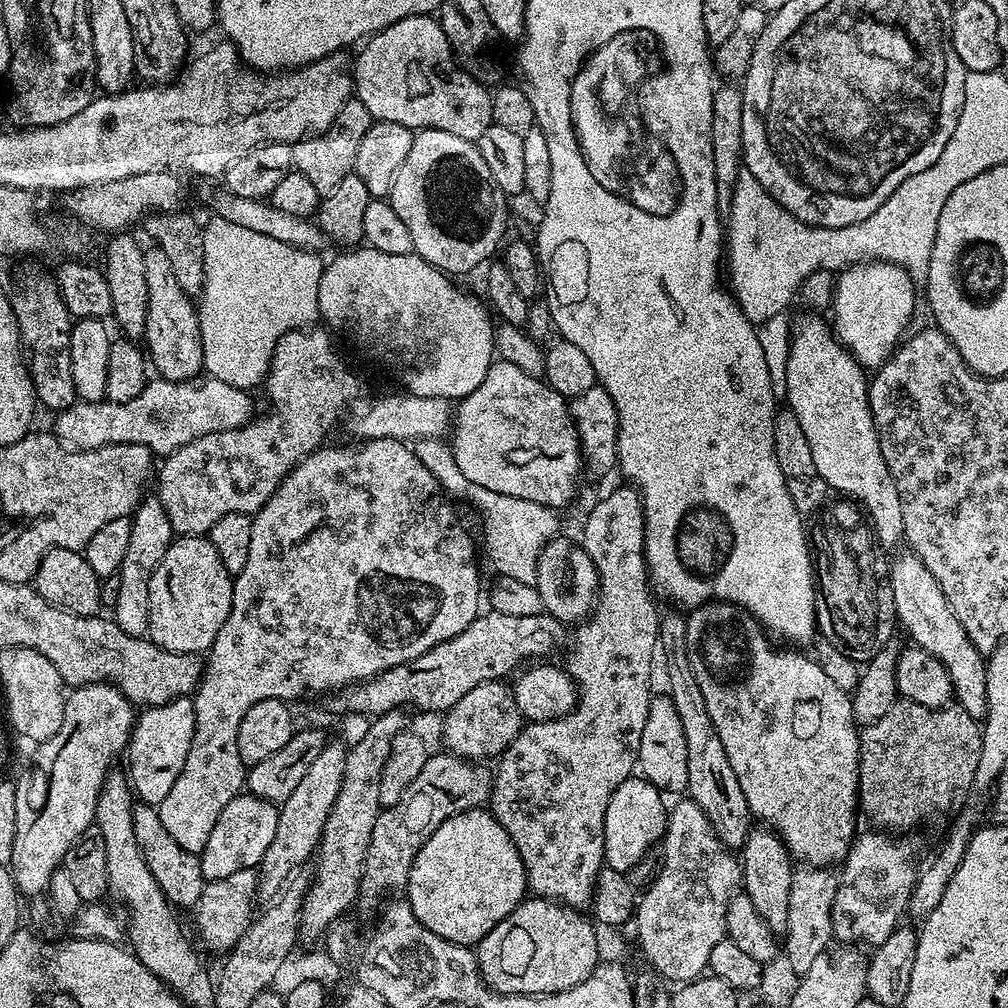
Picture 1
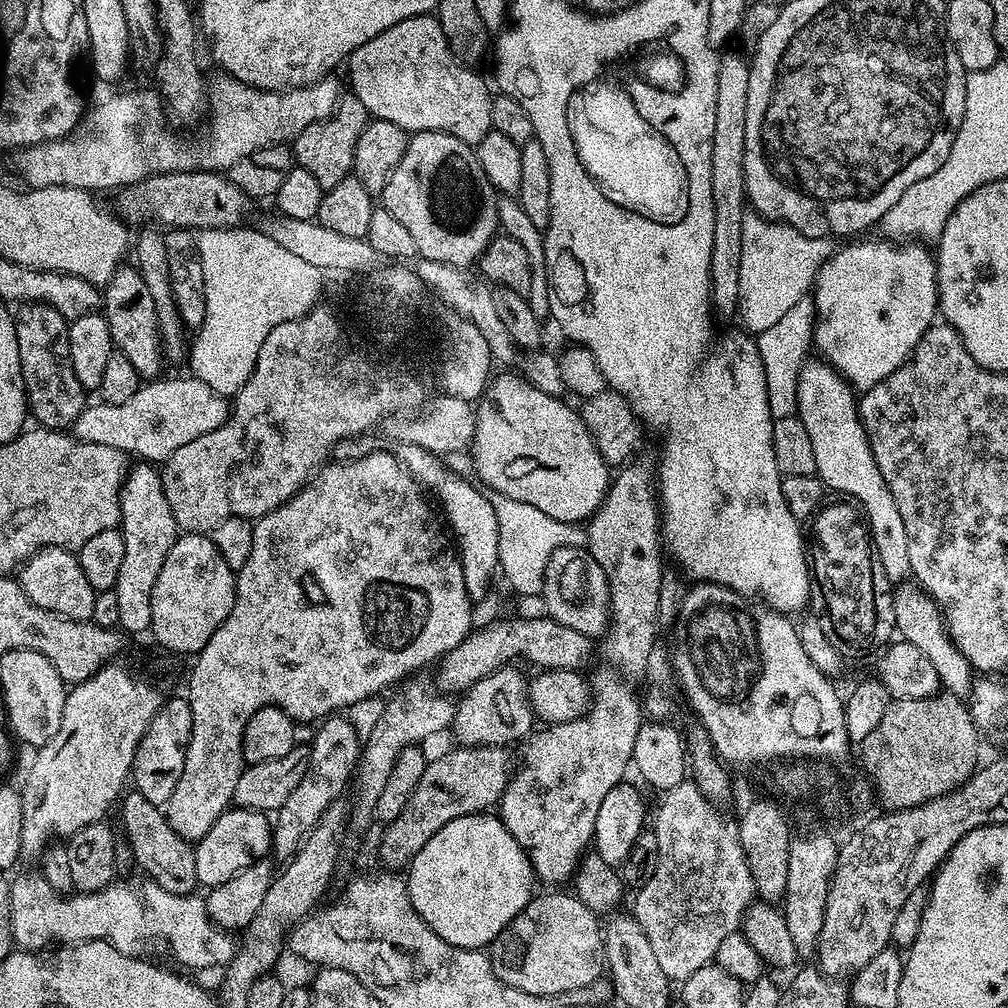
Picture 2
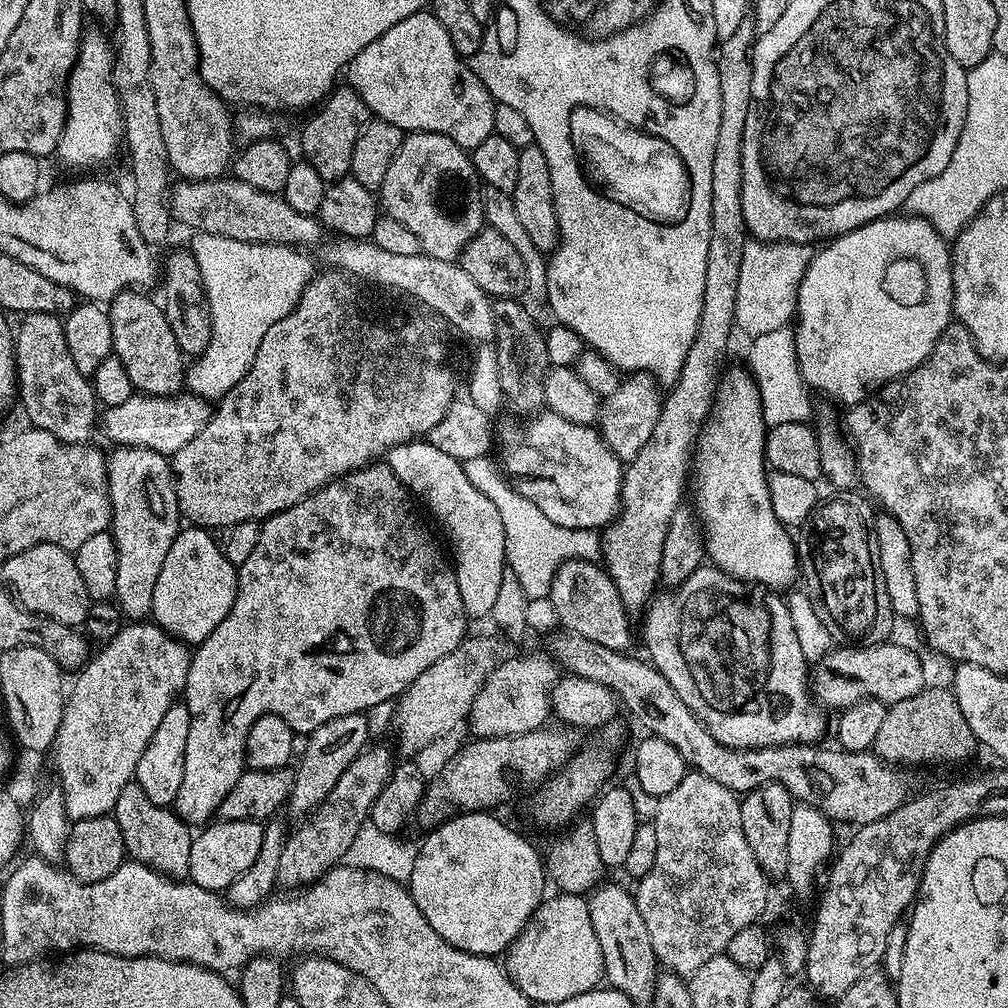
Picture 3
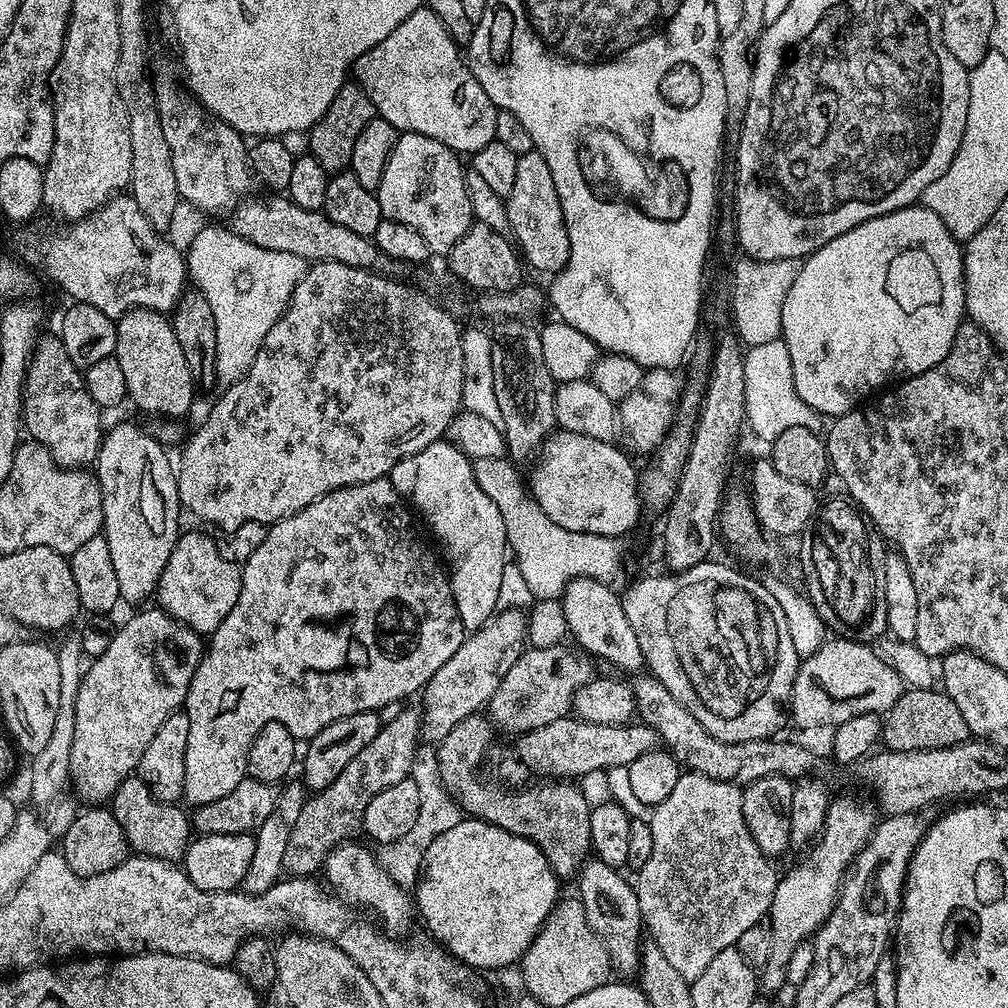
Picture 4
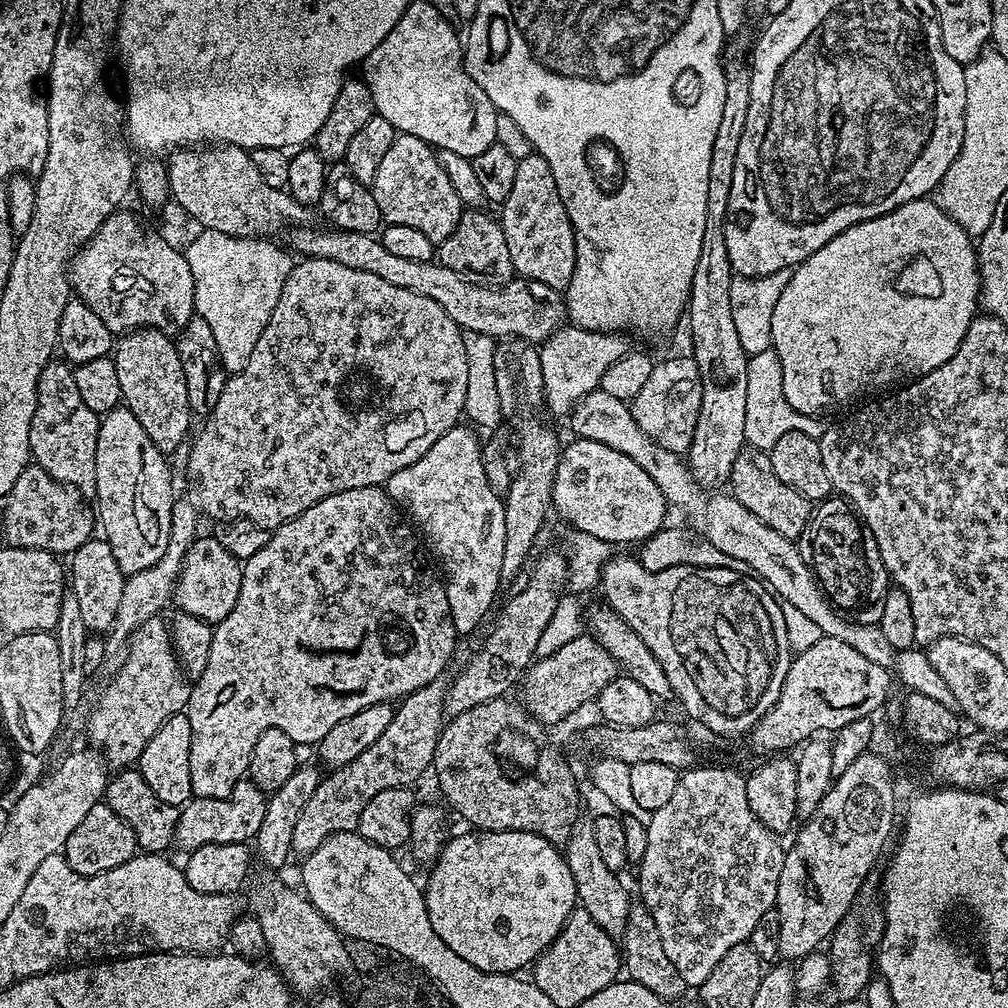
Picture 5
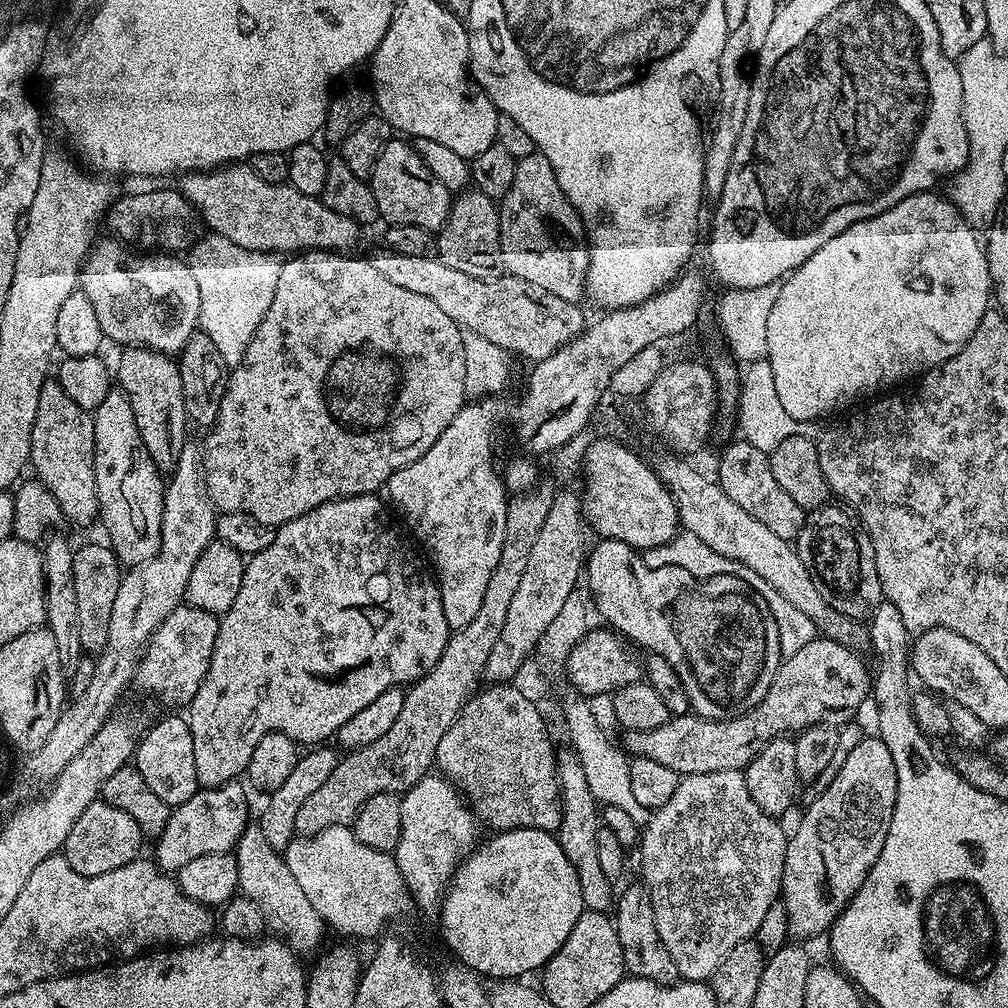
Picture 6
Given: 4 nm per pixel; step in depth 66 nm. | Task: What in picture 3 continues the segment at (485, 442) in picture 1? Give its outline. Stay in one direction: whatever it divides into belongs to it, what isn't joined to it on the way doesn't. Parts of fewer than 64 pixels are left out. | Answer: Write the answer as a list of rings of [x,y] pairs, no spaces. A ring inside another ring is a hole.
[[[541,410],[520,424],[498,428],[498,463],[512,488],[522,498],[530,498],[558,526],[607,528],[620,510],[624,468],[599,431],[567,421],[549,410]]]

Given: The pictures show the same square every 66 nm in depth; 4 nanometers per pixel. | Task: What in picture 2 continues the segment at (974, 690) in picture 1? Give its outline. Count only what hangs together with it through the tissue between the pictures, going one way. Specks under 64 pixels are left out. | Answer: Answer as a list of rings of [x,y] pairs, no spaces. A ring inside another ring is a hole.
[[[904,582],[895,589],[892,601],[894,602],[894,618],[899,639],[903,643],[914,646],[917,653],[923,659],[928,660],[930,666],[934,666],[943,691],[949,692],[951,696],[971,697],[974,669],[966,658],[966,654],[962,654],[962,650],[958,650],[949,638],[948,627],[944,624],[944,614],[937,608],[931,596],[919,584]]]

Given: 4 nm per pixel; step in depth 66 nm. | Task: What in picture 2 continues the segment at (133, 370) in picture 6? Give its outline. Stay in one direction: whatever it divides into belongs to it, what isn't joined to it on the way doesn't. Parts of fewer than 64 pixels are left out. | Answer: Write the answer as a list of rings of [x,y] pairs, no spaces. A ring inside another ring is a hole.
[[[122,266],[105,284],[102,292],[102,312],[107,318],[110,336],[117,351],[124,353],[130,364],[139,372],[141,379],[157,379],[164,365],[158,333],[158,318],[152,296],[140,271],[135,267]]]

